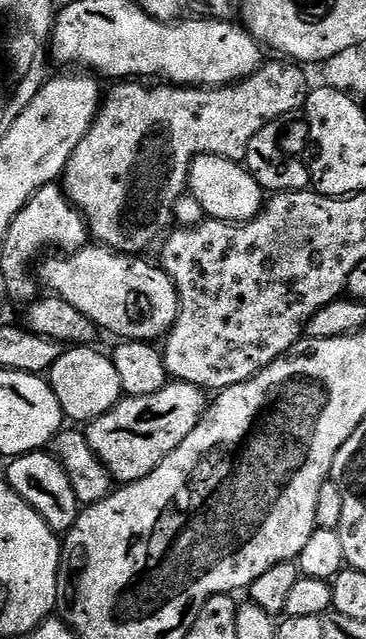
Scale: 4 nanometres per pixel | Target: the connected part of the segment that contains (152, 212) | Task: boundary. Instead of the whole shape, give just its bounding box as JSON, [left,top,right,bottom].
[62,60,309,255]

